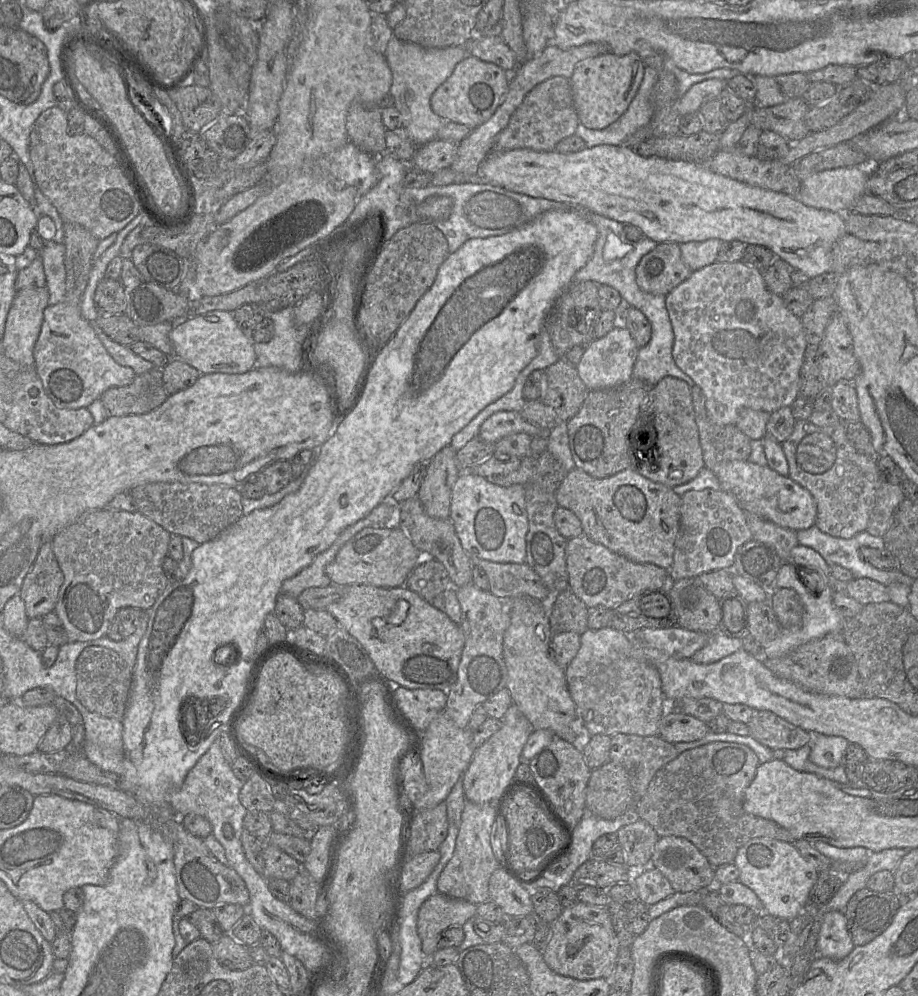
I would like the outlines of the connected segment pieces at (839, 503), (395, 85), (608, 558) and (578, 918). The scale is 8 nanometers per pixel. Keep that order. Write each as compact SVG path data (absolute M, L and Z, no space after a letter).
M796 420L792 434L789 436L789 438L786 441L784 441L781 444L781 446L788 462L788 467L789 467L788 477L791 478L793 481L797 482L806 490L808 490L816 502L817 515L816 515L815 526L820 531L829 534L831 536L843 538L843 539L849 539L855 536L856 534L866 530L871 512L874 508L876 492L881 482L885 482L885 481L881 481L881 478L879 476L879 471L877 467L878 457L859 453L848 441L845 427L846 427L846 423L844 422L840 422L839 424L834 426L821 427L812 424L809 420Z
M393 36L389 41L385 52L385 58L392 72L392 85L389 94L393 98L393 106L401 115L403 130L415 145L423 146L436 140L437 132L445 120L433 112L430 104L431 96L434 91L452 74L456 65L469 55L467 48L462 46L424 48L417 44L400 40L395 36Z
M583 534L567 539L565 557L569 590L587 608L615 609L638 592L666 588L671 581L668 570L654 564L632 561L593 542Z
M577 901L574 905L563 908L559 917L550 924L550 929L551 938L542 951L542 956L553 972L577 980L610 980L620 945L606 907Z

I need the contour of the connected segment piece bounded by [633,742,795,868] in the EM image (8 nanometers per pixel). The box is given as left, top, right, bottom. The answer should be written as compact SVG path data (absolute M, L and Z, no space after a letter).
M711 742L681 752L656 772L645 794L634 802L637 816L649 823L659 837L677 836L689 840L717 868L734 863L738 850L753 838L766 837L793 843L795 839L775 822L751 815L743 808L745 792L760 762L753 750L735 742Z

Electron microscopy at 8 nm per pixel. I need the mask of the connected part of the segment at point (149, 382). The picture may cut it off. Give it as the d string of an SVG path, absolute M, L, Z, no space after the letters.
M147 371L136 375L126 386L107 389L99 399L109 416L125 416L150 412L159 407L168 396L162 377L154 377Z

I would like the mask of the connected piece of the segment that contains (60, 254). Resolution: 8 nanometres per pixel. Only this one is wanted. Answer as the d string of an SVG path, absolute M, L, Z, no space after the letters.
M45 241L41 250L36 250L43 262L49 304L55 305L65 298L65 246L62 242Z

